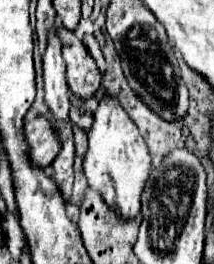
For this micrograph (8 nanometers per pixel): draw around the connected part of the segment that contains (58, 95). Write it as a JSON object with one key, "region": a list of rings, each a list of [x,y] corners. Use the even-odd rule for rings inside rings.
{"region":[[[56,27],[48,33],[48,47],[42,55],[44,63],[44,89],[46,89],[46,105],[50,107],[54,119],[66,121],[70,99],[68,99],[68,81],[66,81],[66,65],[62,59],[62,45],[56,37]]]}

